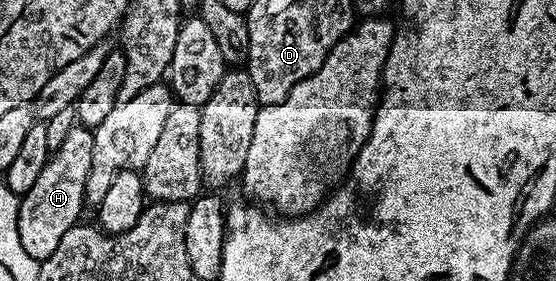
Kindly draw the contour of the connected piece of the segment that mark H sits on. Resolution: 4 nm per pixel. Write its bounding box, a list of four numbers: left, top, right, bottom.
[17,126,94,261]

